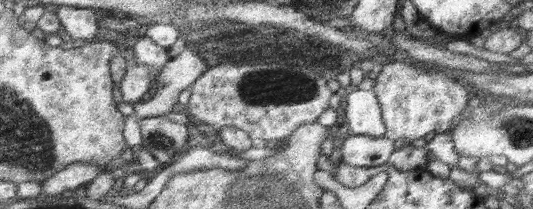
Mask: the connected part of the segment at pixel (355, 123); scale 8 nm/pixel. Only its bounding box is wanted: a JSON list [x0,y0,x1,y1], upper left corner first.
[345,90,385,137]

